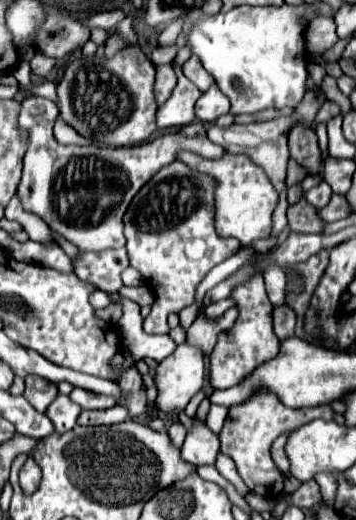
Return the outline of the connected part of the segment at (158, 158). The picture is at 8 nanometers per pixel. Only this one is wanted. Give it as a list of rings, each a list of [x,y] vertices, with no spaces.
[[[32,96],[22,102],[20,114],[18,114],[18,130],[26,130],[28,134],[28,148],[26,148],[26,170],[22,170],[22,180],[18,186],[18,194],[22,198],[24,210],[34,212],[40,216],[54,232],[62,234],[66,240],[76,244],[84,252],[98,252],[106,248],[122,248],[126,244],[122,234],[122,216],[128,208],[134,194],[164,166],[178,160],[178,154],[188,150],[202,158],[220,158],[226,150],[214,142],[206,134],[202,136],[184,136],[180,132],[176,134],[164,134],[150,142],[130,146],[130,148],[100,148],[100,146],[64,146],[58,144],[54,138],[53,127],[59,116],[58,106],[42,96]]]

